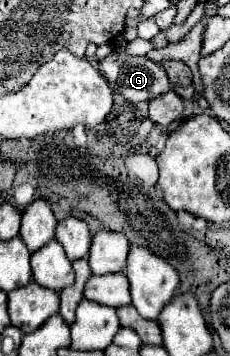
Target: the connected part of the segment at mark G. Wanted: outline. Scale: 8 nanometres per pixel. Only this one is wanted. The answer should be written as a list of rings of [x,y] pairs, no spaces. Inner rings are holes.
[[[113,51],[99,61],[99,71],[105,75],[111,89],[119,91],[133,105],[171,91],[163,65],[147,57],[127,57]]]

